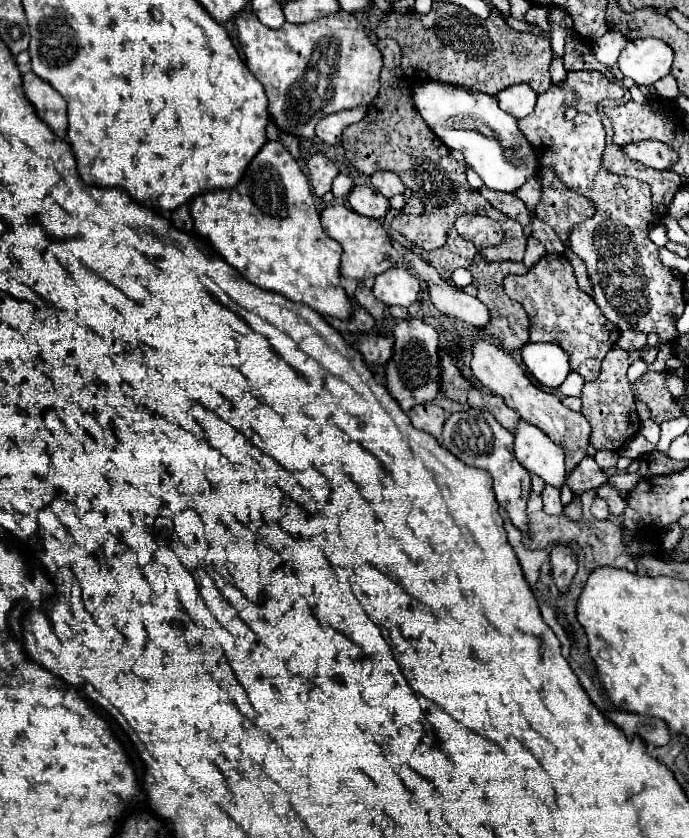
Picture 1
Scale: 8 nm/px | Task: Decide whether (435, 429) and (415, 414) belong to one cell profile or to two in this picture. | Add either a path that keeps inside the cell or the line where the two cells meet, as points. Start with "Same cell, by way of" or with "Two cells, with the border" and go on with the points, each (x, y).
Same cell, by way of (426, 419)

